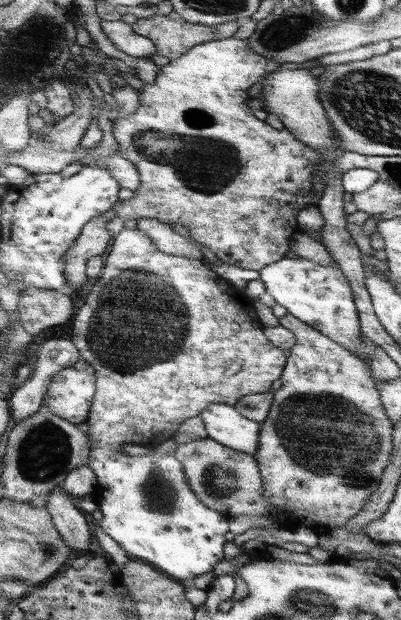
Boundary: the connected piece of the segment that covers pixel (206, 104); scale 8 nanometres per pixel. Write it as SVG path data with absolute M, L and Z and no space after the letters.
M235 37L215 39L211 42L203 42L193 46L180 58L169 61L168 64L158 66L158 73L153 84L144 83L140 92L140 105L138 110L129 116L118 116L112 122L112 133L118 142L118 153L132 162L139 171L141 185L134 190L133 197L128 200L119 199L113 206L115 216L127 220L139 220L142 218L156 218L165 224L181 224L187 228L189 236L195 243L205 246L215 256L225 264L245 268L245 270L261 271L261 268L271 265L285 258L289 252L290 236L297 231L300 232L296 224L296 216L300 210L309 206L317 206L313 197L313 168L318 170L319 176L325 182L326 168L322 164L320 154L313 148L309 148L305 143L297 140L287 128L278 130L270 126L266 121L259 120L253 115L253 102L247 94L247 89L254 83L260 81L265 74L278 69L280 66L277 61L269 60L250 49L248 39L239 39Z

